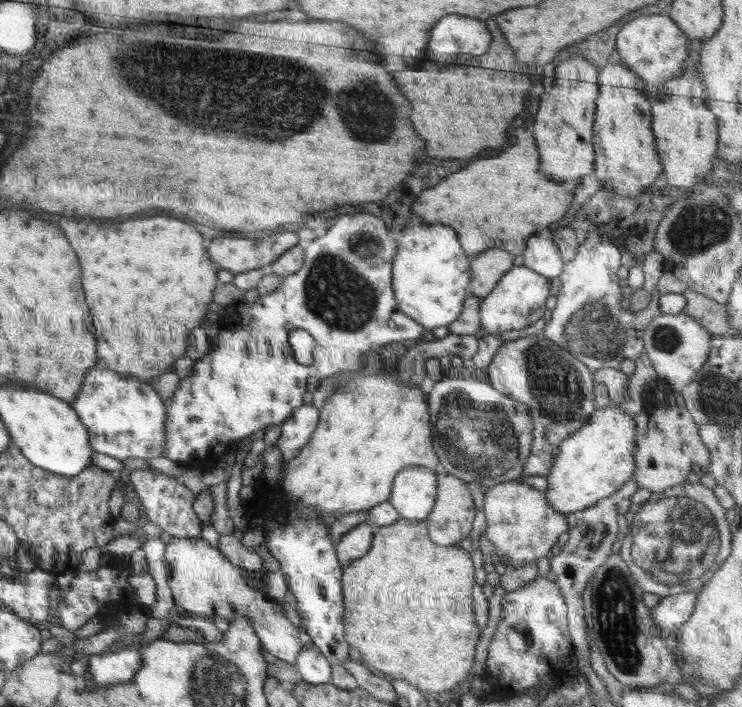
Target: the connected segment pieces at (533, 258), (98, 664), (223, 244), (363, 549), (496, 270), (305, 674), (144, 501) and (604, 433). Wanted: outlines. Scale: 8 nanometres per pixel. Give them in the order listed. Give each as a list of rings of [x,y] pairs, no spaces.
[[[534,234],[527,240],[521,255],[525,258],[526,268],[550,280],[559,278],[564,262],[553,240]]]
[[[128,647],[116,652],[91,655],[89,669],[96,685],[115,685],[132,681],[141,669],[141,650]]]
[[[295,232],[266,236],[262,240],[248,238],[216,238],[208,246],[212,262],[220,264],[220,269],[231,273],[241,273],[256,268],[267,268],[281,254],[300,244]]]
[[[361,523],[342,535],[340,542],[335,546],[336,555],[342,568],[368,553],[374,533],[372,526]]]
[[[500,248],[476,254],[470,265],[468,294],[482,299],[488,296],[488,293],[503,278],[504,273],[514,267],[514,258],[513,254]]]
[[[313,644],[298,653],[294,667],[304,681],[317,685],[329,682],[331,665],[332,663],[328,662],[328,659]]]
[[[153,469],[132,470],[129,472],[129,478],[140,504],[146,510],[149,522],[172,537],[200,537],[203,526],[193,510],[196,496],[180,481],[170,479],[168,475]]]
[[[614,404],[606,408],[595,410],[589,421],[572,433],[568,438],[560,443],[559,456],[555,460],[554,466],[547,474],[548,490],[546,490],[546,501],[552,509],[566,514],[574,512],[585,512],[595,502],[608,498],[611,495],[618,495],[618,490],[624,483],[633,478],[635,464],[633,450],[635,449],[635,420],[632,415],[615,407]]]

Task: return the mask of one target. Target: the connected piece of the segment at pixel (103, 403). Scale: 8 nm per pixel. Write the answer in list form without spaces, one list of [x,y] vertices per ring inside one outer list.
[[[90,370],[82,390],[70,402],[89,434],[92,450],[118,460],[163,456],[167,406],[150,382],[136,377],[124,378],[110,370]]]

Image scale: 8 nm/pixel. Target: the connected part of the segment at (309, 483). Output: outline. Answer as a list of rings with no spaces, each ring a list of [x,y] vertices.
[[[378,373],[358,378],[339,386],[326,400],[320,411],[316,430],[308,444],[283,466],[282,489],[292,502],[304,502],[306,507],[316,507],[322,515],[341,517],[349,513],[368,511],[389,501],[394,478],[400,470],[421,466],[438,472],[440,462],[433,449],[433,432],[426,393],[422,388],[406,387],[394,381],[394,373]]]

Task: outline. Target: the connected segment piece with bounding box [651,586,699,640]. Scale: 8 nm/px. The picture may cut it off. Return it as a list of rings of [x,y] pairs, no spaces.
[[[688,586],[683,593],[666,596],[651,610],[652,619],[660,627],[660,636],[670,640],[694,614],[699,587]]]

